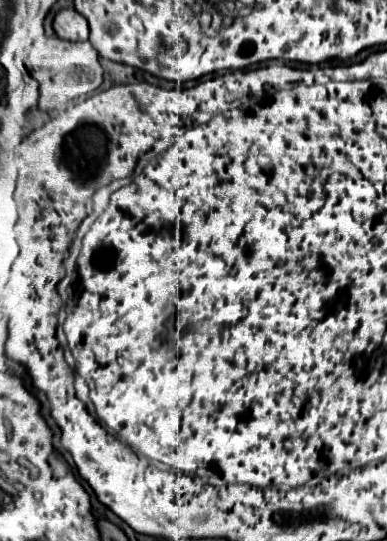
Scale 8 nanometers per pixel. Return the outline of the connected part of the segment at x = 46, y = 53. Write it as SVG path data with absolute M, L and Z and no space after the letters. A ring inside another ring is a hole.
M56 35L44 37L30 47L26 65L28 65L30 75L40 85L38 109L42 109L42 111L50 111L50 109L62 105L66 99L72 101L82 95L88 95L102 85L102 67L98 61L98 53L90 45L90 41L72 43L72 41L58 39Z

